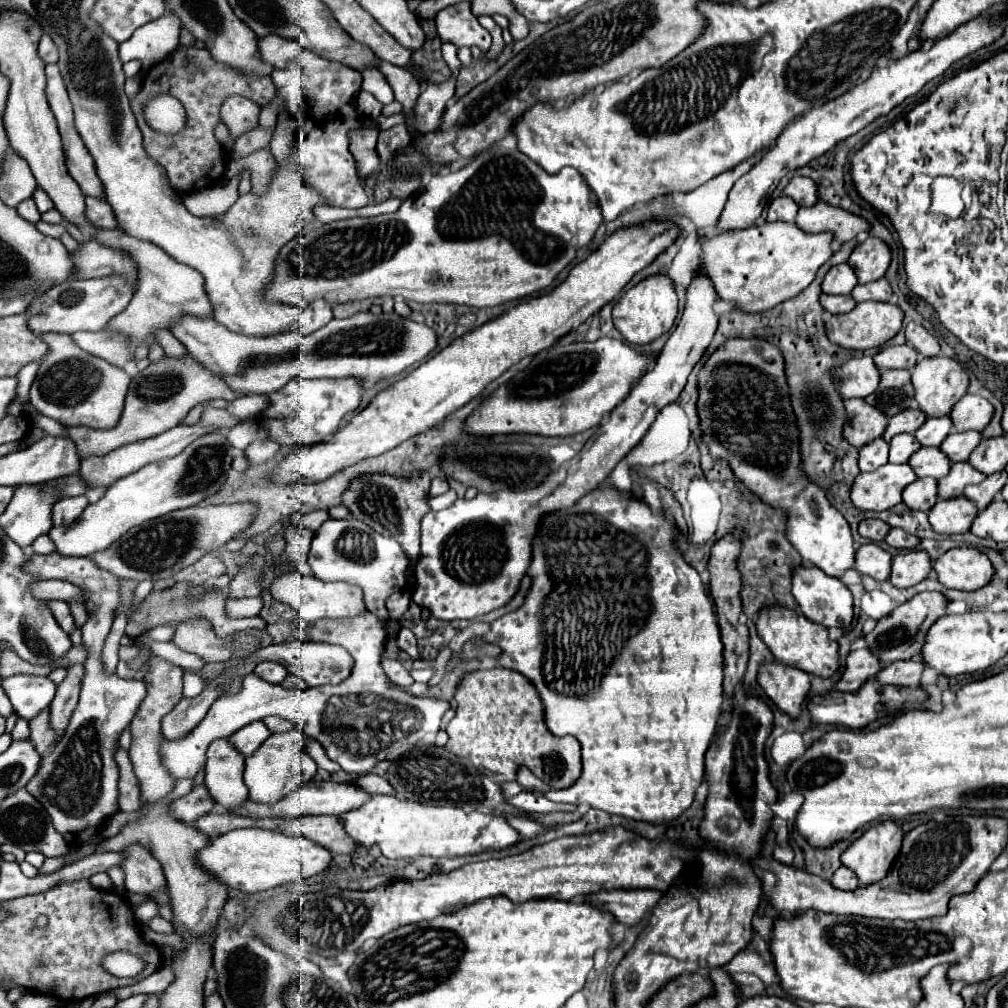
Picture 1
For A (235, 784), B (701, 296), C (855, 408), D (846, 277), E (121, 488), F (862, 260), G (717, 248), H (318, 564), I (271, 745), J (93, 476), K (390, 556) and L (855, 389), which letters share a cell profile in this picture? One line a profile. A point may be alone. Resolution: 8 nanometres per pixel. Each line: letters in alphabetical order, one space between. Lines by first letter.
A
B
C
D
E
F
G
H K
I
J
L

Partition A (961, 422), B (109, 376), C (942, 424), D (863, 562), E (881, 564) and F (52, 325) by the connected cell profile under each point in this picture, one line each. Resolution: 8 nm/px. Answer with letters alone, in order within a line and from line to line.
A
B
C
D E
F

